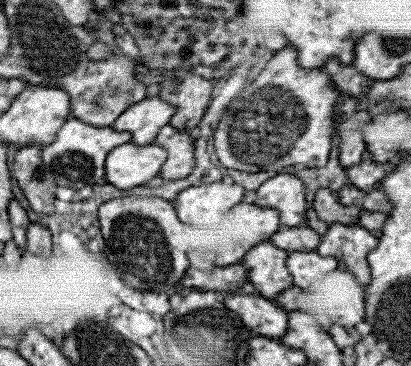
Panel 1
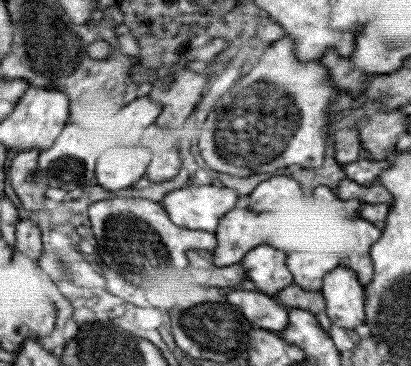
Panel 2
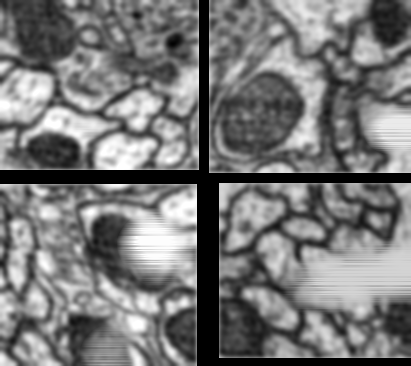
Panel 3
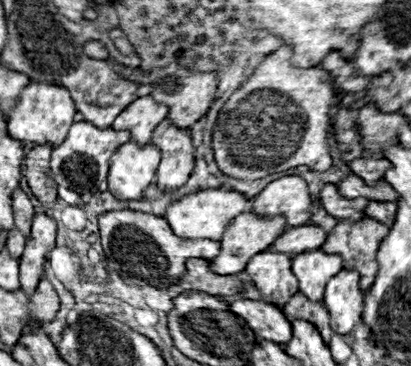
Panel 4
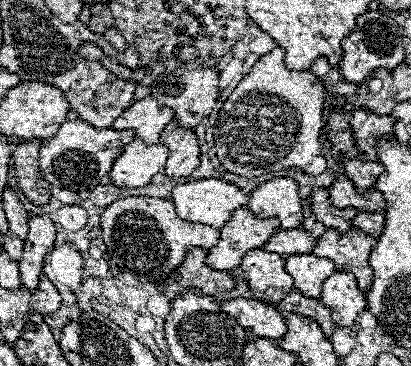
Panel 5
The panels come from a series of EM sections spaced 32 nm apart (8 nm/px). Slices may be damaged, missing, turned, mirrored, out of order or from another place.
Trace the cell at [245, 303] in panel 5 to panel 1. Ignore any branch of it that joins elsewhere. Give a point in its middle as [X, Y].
[259, 314]

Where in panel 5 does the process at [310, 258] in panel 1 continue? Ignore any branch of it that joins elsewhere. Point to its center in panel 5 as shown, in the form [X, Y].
[309, 272]

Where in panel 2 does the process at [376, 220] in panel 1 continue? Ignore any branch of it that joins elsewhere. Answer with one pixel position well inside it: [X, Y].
[376, 214]

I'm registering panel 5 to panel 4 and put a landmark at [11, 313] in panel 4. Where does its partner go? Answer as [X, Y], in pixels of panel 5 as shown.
[13, 309]

